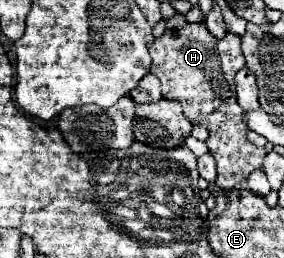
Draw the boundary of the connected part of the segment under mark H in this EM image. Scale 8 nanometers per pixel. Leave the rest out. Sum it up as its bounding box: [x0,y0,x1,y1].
[148,24,266,190]

